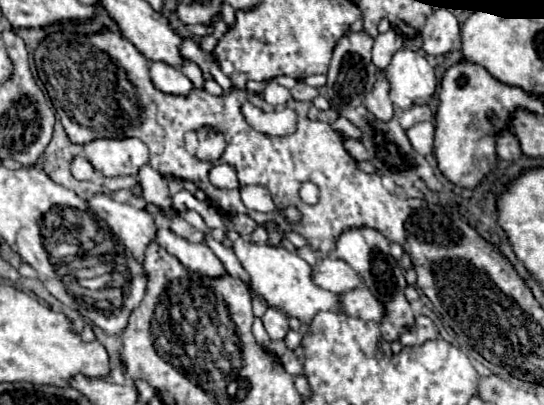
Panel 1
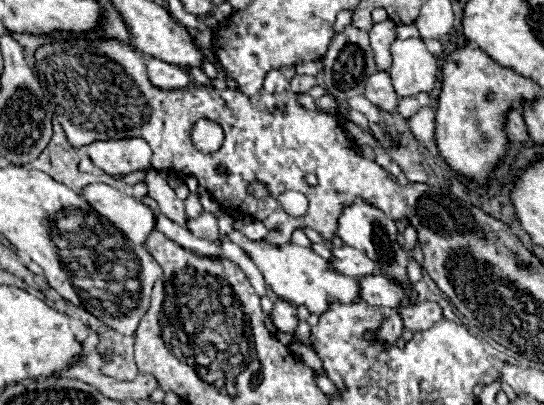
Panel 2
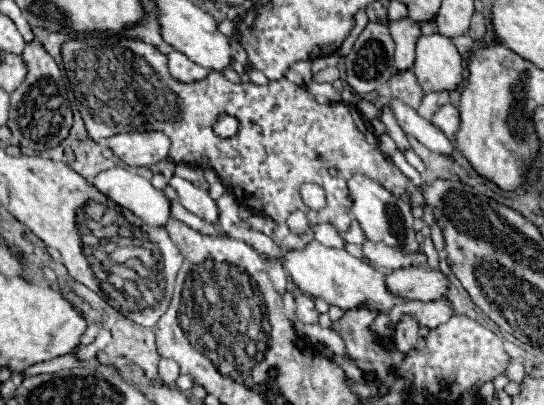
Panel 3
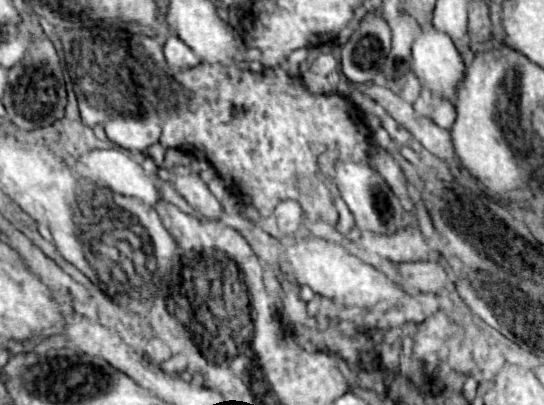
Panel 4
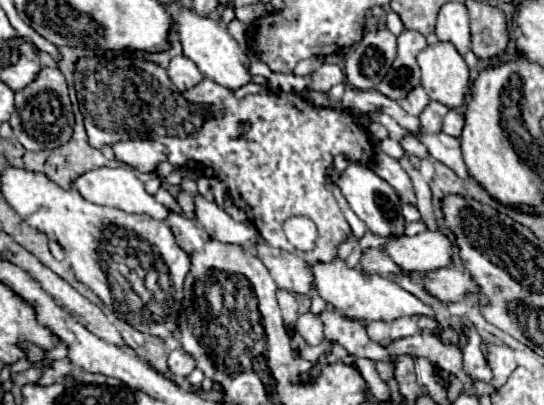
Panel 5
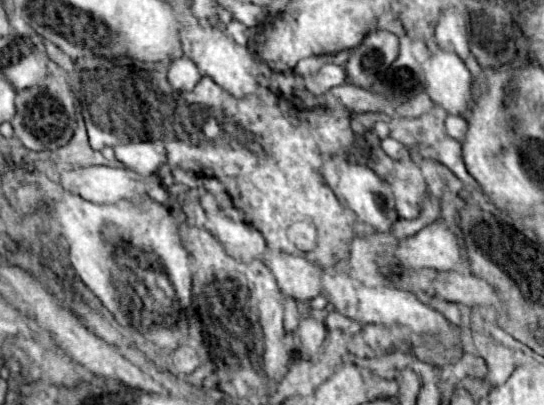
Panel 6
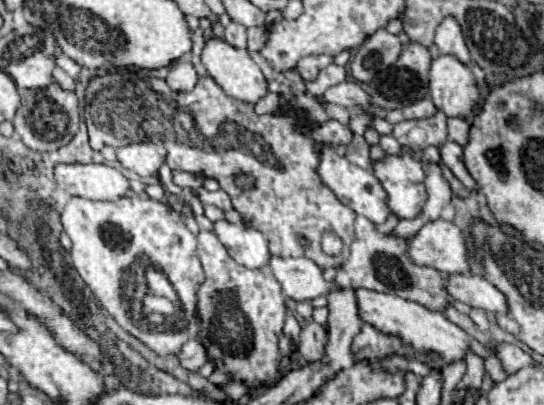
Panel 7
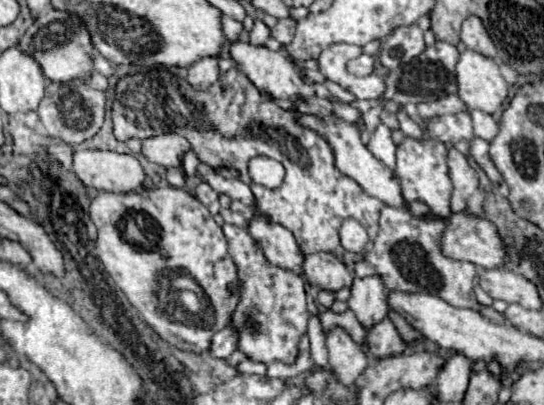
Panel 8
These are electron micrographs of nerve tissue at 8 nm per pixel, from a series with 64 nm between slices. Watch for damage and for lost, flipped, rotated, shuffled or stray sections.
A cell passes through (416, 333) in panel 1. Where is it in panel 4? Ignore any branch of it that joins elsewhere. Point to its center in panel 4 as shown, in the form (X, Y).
(390, 312)

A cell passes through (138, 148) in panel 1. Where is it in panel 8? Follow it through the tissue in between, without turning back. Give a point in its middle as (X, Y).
(167, 150)

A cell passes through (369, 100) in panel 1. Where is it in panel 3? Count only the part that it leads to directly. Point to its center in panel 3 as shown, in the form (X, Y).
(404, 86)

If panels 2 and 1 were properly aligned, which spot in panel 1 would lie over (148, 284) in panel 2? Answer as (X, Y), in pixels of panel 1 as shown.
(142, 290)

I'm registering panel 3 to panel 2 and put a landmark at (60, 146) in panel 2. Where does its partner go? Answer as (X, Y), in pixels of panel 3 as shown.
(80, 134)

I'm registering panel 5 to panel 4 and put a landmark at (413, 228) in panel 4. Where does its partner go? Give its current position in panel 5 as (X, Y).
(423, 236)

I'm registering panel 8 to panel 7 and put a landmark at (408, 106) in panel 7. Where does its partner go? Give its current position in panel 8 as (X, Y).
(432, 98)

